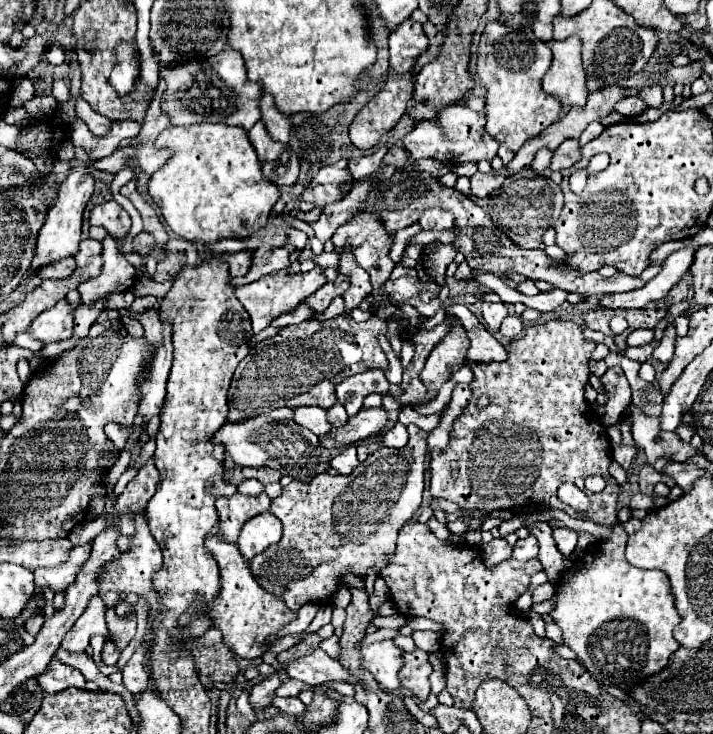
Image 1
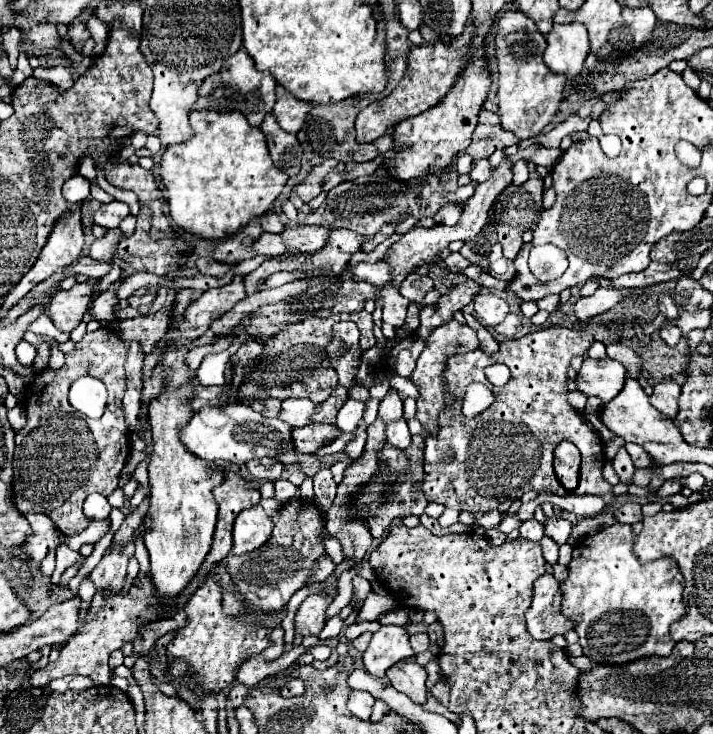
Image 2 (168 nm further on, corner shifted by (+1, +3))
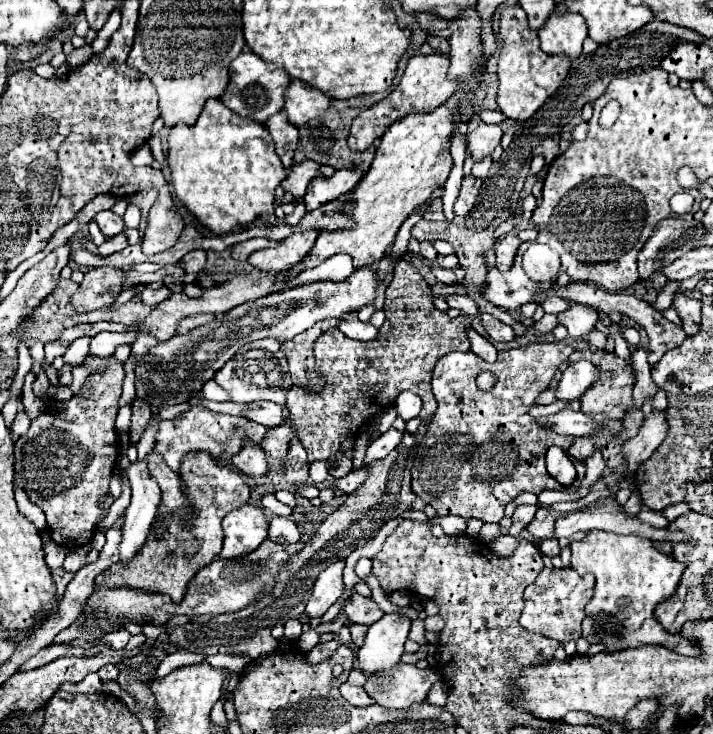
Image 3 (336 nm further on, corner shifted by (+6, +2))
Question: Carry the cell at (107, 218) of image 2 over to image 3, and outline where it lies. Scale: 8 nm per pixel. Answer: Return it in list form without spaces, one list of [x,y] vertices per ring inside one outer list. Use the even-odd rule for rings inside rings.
[[[100,211],[100,213],[94,217],[94,221],[98,223],[98,227],[100,227],[100,231],[104,233],[106,239],[122,233],[122,229],[124,229],[122,217],[118,217],[114,211]]]

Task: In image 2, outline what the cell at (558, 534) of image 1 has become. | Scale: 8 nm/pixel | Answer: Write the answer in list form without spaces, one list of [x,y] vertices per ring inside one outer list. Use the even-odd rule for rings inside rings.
[[[553,516],[553,518],[547,518],[547,524],[545,524],[545,534],[549,538],[553,538],[559,546],[561,544],[567,544],[569,540],[569,534],[573,530],[573,524],[561,516]]]

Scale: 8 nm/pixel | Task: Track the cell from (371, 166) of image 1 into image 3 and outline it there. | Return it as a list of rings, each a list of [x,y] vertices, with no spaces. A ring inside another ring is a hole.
[[[340,169],[332,177],[322,177],[322,175],[316,177],[308,185],[306,195],[302,197],[302,201],[306,205],[306,211],[314,211],[320,205],[338,199],[340,195],[350,193],[356,187],[360,177],[362,177],[360,171],[348,171],[348,169]]]

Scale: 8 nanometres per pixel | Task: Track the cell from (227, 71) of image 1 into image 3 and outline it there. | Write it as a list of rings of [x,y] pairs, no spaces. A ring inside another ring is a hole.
[[[246,51],[230,63],[230,75],[232,75],[232,79],[230,79],[224,95],[220,97],[220,101],[226,107],[230,107],[232,111],[236,111],[242,117],[250,117],[260,123],[266,123],[266,119],[270,115],[282,111],[284,93],[290,85],[290,75],[284,71],[284,67],[268,63],[268,61],[260,59],[256,53]]]

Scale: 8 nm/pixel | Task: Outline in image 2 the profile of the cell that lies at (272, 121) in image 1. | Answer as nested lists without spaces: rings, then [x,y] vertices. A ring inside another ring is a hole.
[[[277,86],[277,102],[275,102],[273,114],[277,118],[277,124],[285,132],[297,134],[299,128],[303,126],[303,120],[309,110],[311,110],[309,104],[293,98],[293,94],[289,94],[283,86]]]

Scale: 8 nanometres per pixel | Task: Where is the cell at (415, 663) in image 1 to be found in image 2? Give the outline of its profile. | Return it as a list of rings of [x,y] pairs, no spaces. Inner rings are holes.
[[[405,658],[393,664],[387,670],[387,678],[391,680],[391,686],[395,690],[405,692],[413,702],[423,704],[427,700],[427,672],[415,662],[415,658]]]

